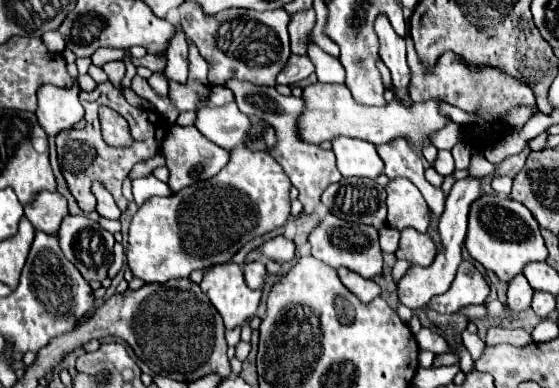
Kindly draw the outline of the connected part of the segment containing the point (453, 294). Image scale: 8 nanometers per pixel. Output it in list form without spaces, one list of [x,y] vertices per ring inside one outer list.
[[[462,261],[450,289],[432,297],[428,307],[438,313],[456,313],[468,305],[482,305],[488,291],[488,283],[484,281],[482,273],[470,261]]]

